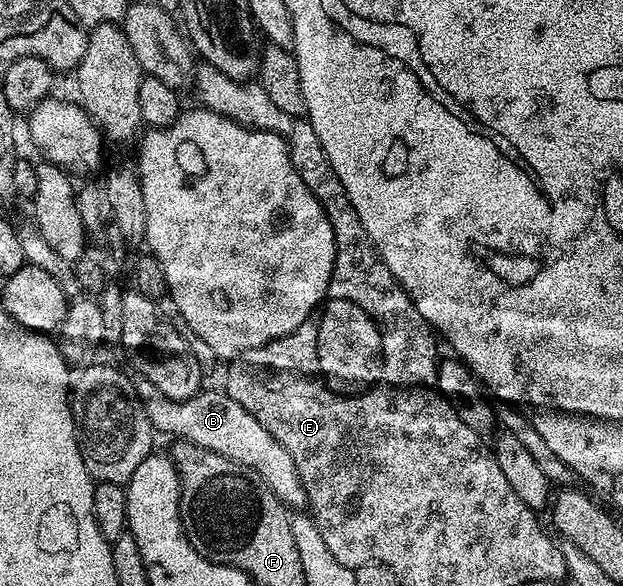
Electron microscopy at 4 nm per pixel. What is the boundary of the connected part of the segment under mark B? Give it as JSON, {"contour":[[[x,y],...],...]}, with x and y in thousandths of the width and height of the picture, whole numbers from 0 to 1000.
{"contour":[[[220,647],[217,659],[218,676],[231,689],[234,713],[241,713],[246,732],[255,742],[258,737],[263,744],[276,744],[278,753],[297,751],[311,761],[343,768],[343,775],[356,775],[356,782],[369,782],[401,804],[413,805],[464,869],[482,870],[493,862],[491,836],[478,816],[478,802],[472,802],[472,782],[465,782],[465,775],[446,761],[433,734],[427,734],[427,727],[421,727],[421,720],[401,706],[401,700],[376,686],[364,669],[323,666],[297,683],[274,683],[239,648]]]}

